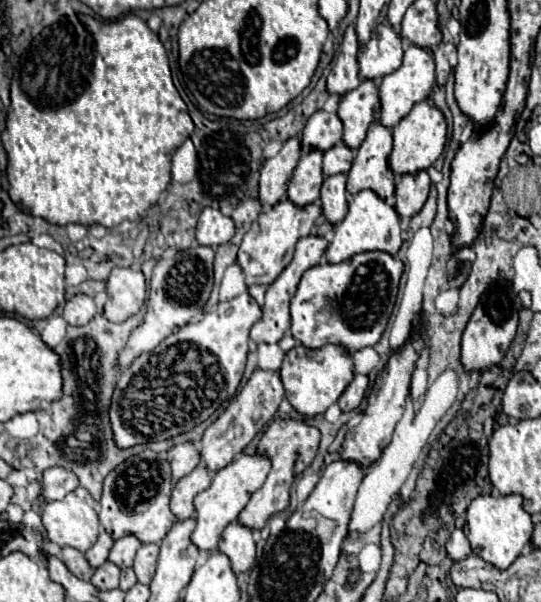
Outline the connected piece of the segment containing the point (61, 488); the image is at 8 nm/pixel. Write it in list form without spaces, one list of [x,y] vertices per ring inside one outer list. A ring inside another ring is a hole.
[[[52,467],[42,473],[42,483],[44,483],[42,487],[44,499],[52,501],[52,499],[62,499],[70,491],[74,491],[78,487],[78,477],[64,467]]]

